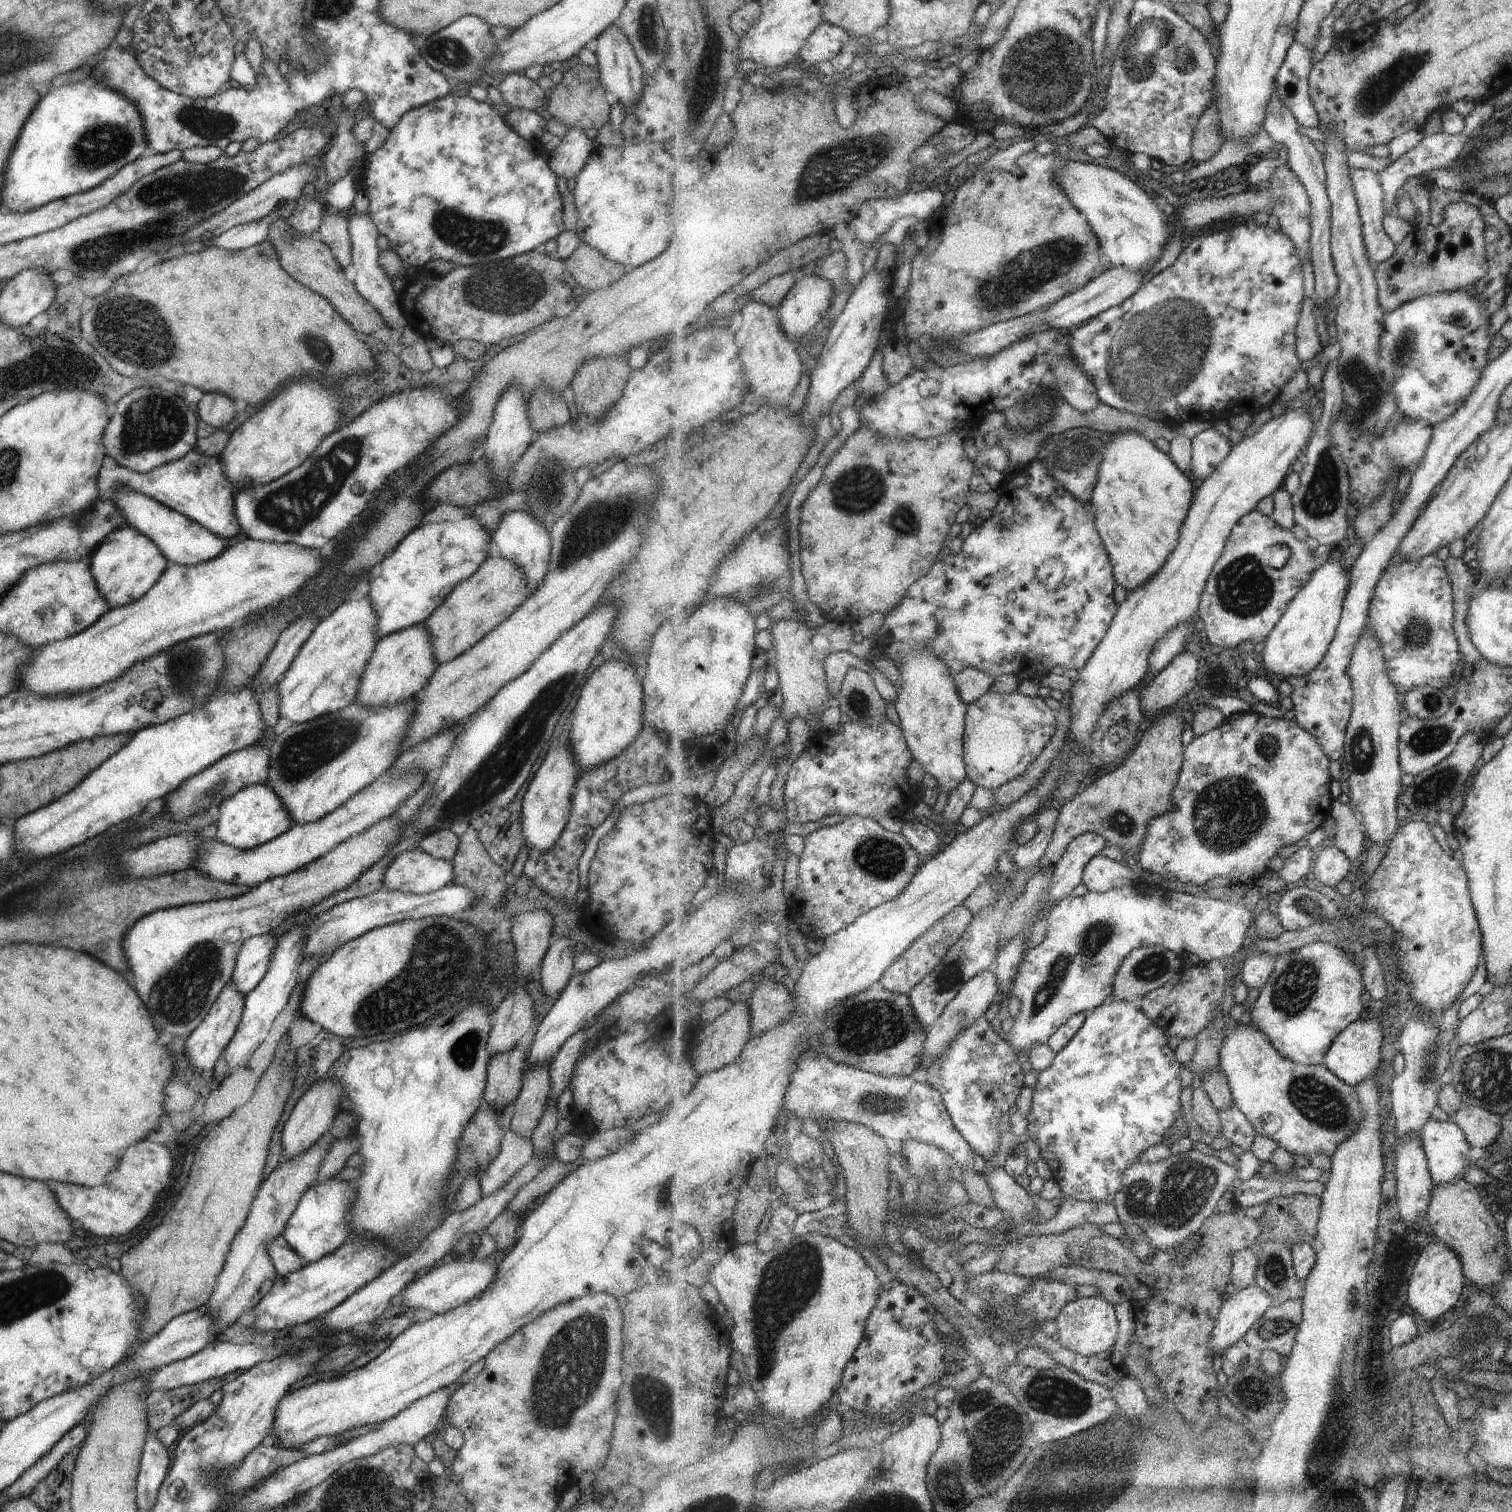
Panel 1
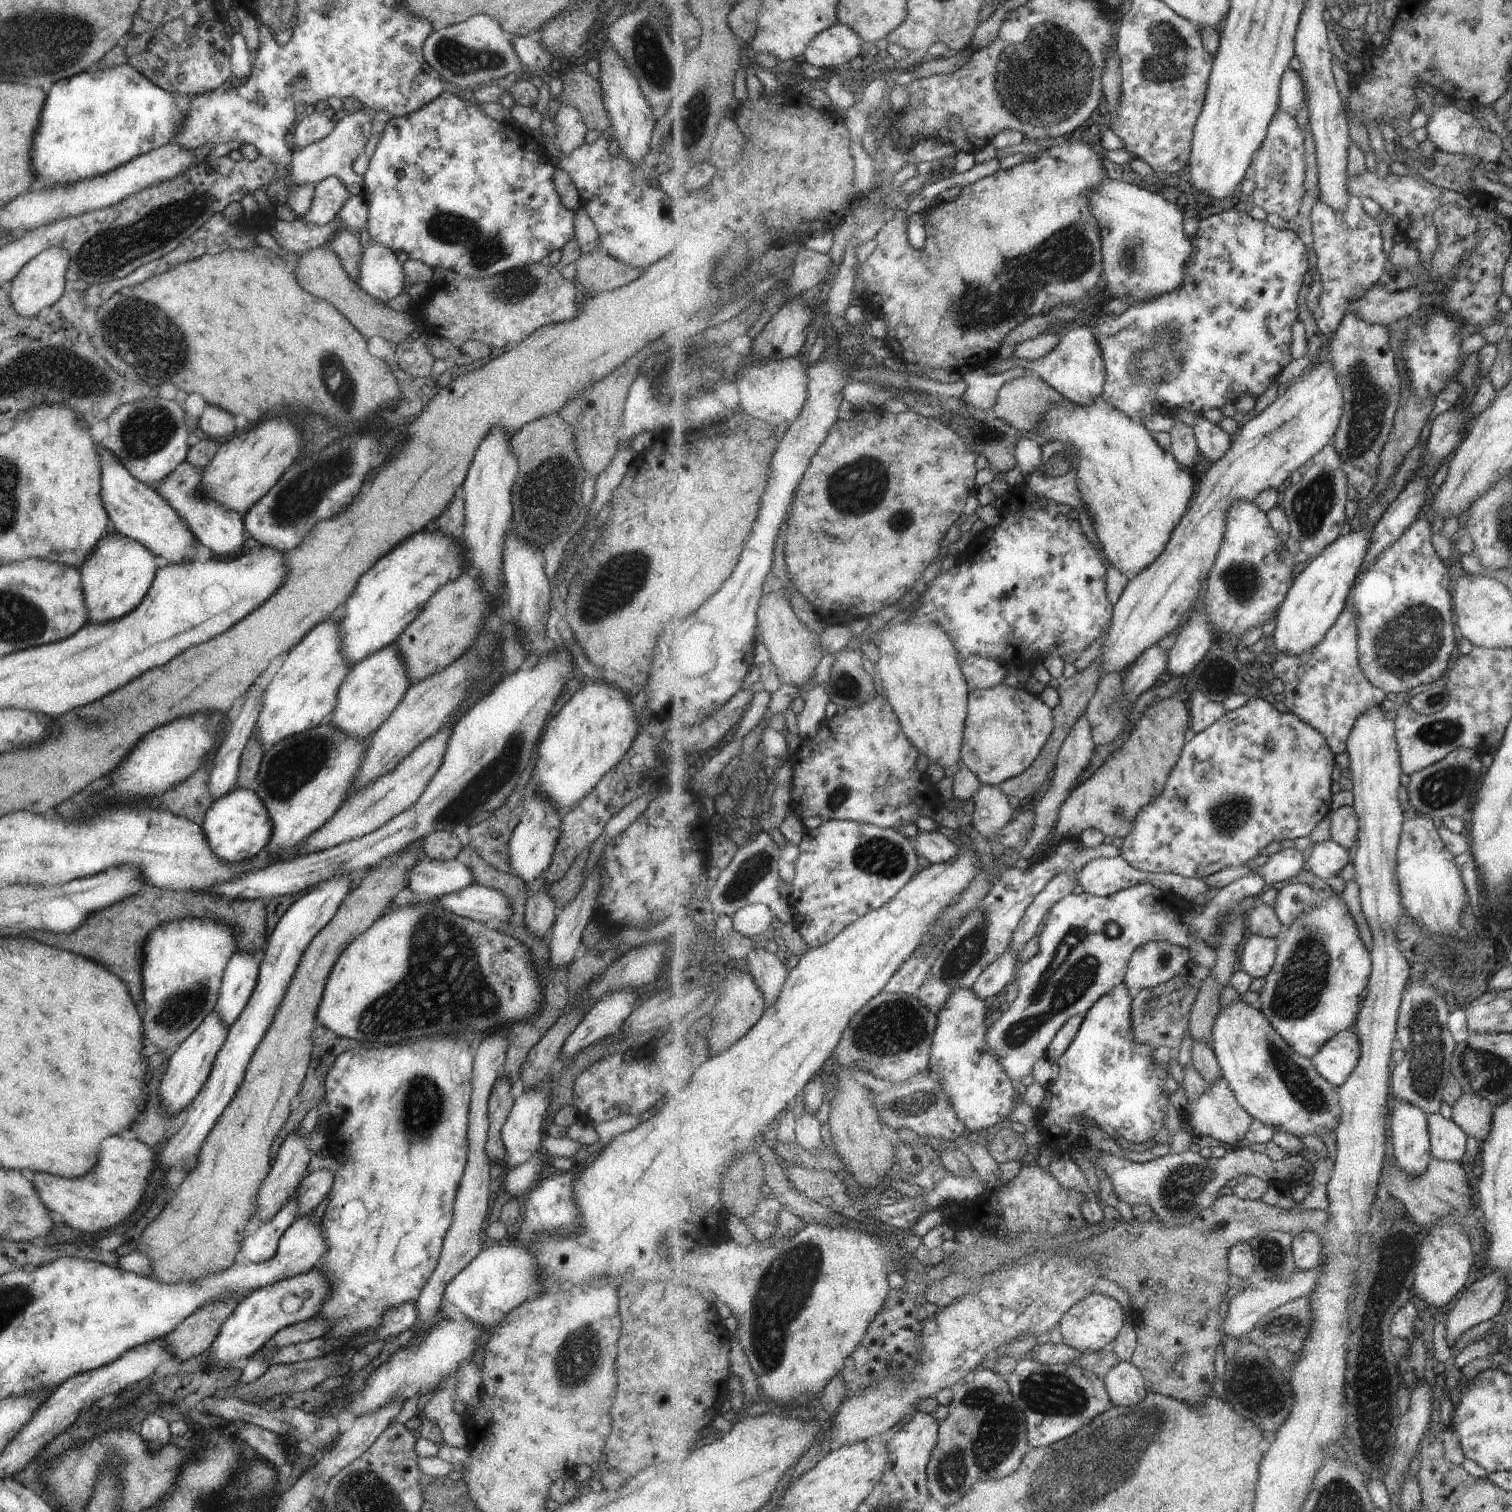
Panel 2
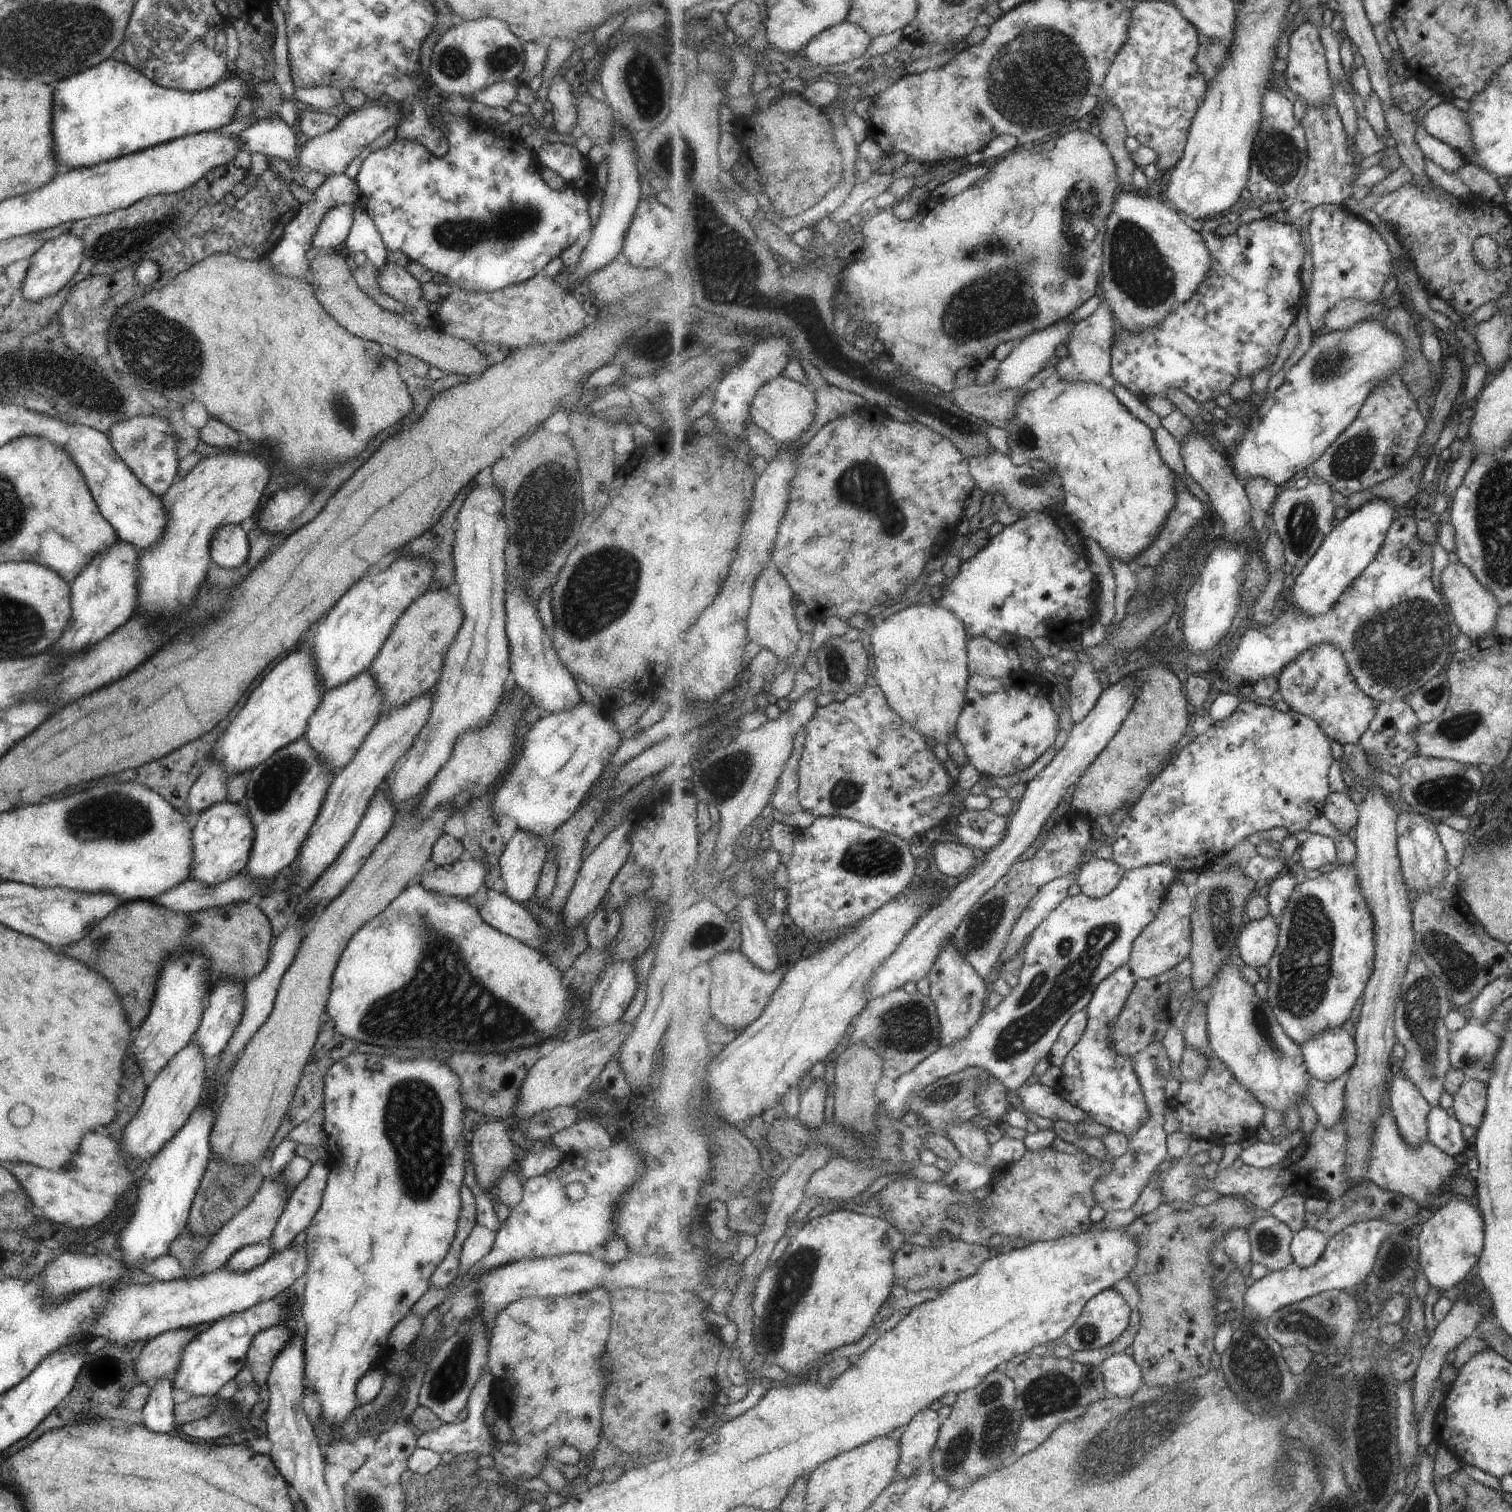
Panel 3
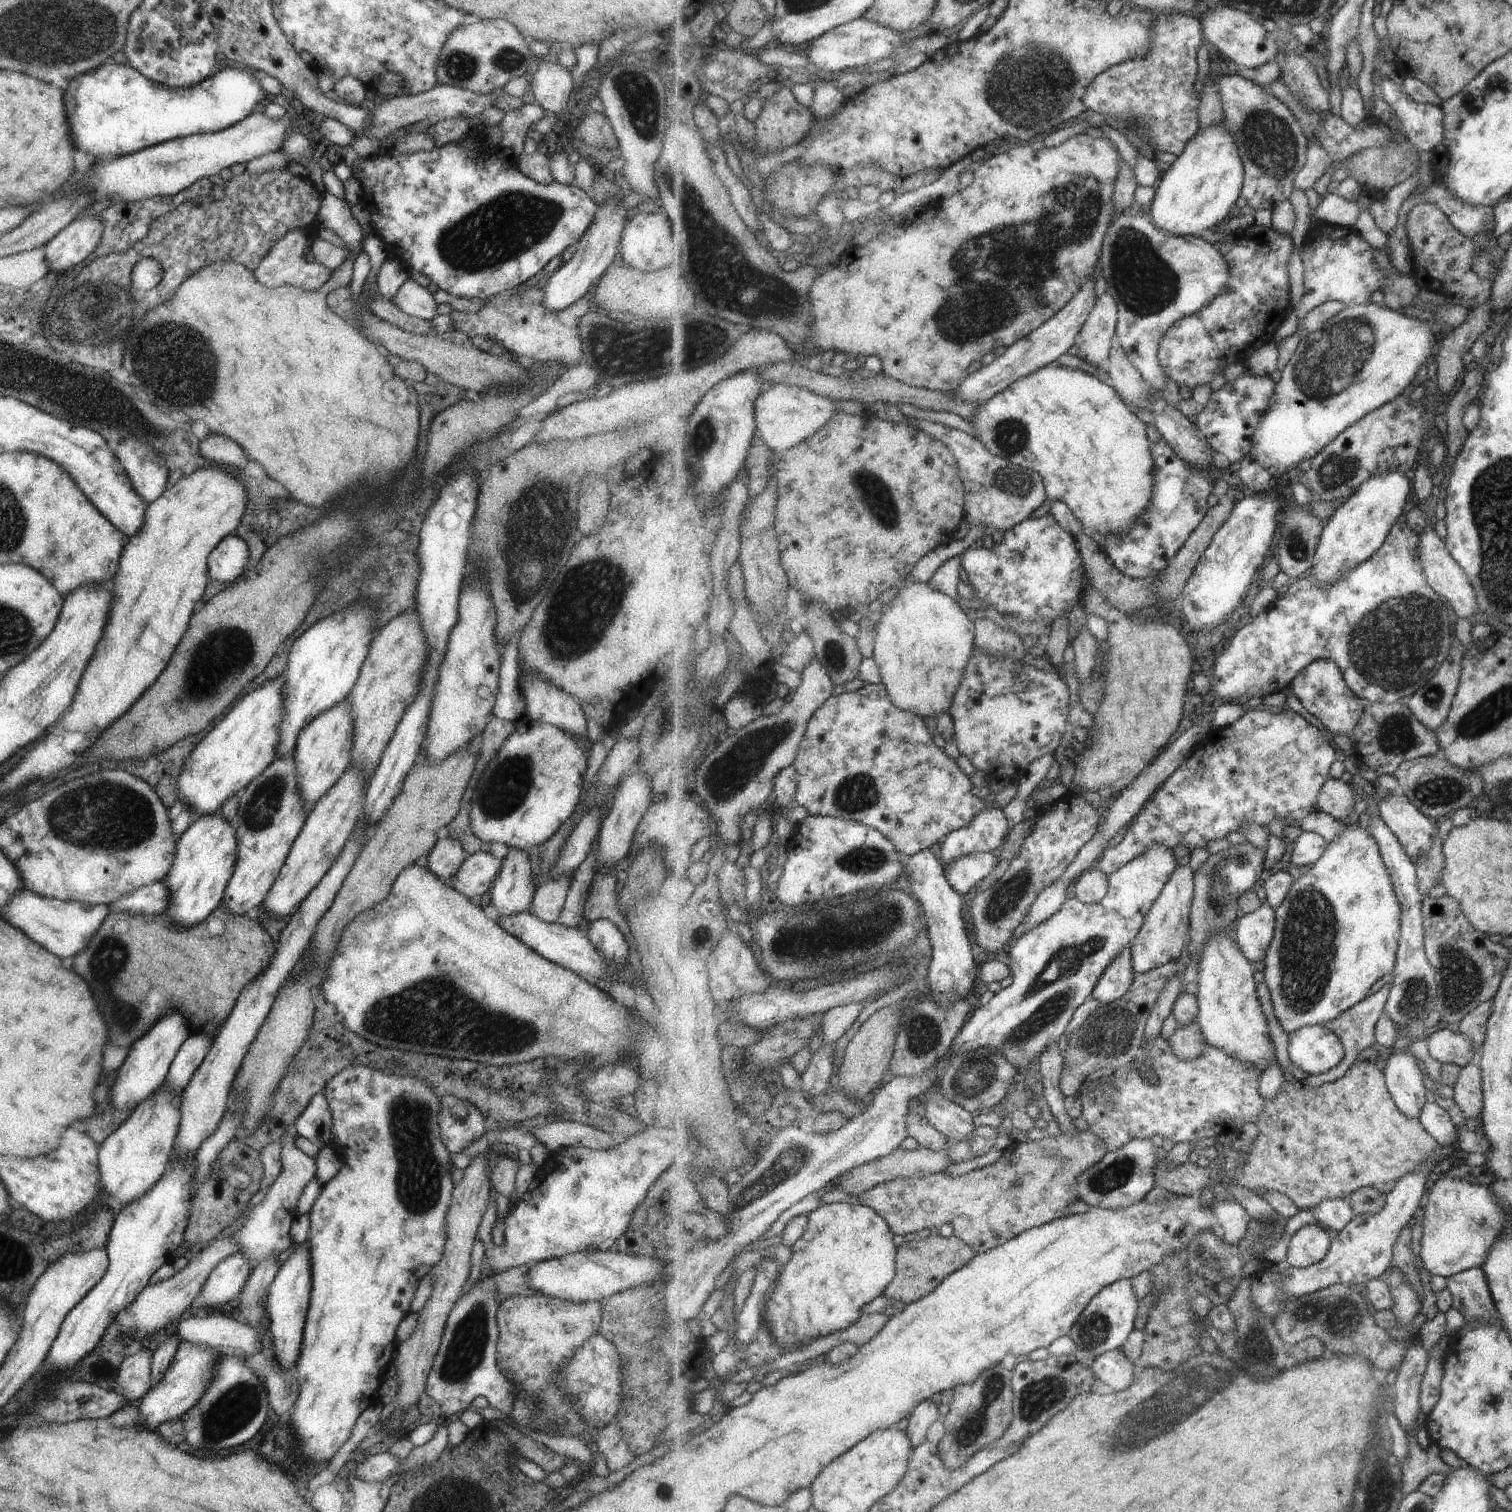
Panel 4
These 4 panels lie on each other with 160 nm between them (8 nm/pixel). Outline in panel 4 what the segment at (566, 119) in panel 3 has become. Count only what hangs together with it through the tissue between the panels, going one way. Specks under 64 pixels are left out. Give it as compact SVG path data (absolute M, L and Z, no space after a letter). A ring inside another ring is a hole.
M542 61L531 73L529 87L534 102L552 115L565 112L573 92L572 76L568 70L559 64Z

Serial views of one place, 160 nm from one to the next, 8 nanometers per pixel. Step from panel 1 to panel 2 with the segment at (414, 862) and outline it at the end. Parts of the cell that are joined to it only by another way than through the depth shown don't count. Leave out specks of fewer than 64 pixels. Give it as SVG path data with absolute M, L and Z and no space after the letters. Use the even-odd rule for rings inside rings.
M424 859L419 860L419 862L409 870L406 887L418 898L438 899L441 898L441 896L445 896L445 894L461 892L461 890L473 883L471 870L455 859L444 860L443 862Z

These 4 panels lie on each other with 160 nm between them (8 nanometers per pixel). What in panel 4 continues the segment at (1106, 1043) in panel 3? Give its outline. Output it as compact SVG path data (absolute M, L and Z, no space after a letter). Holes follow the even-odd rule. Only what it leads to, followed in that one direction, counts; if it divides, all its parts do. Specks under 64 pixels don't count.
M1129 946L1123 949L1123 952L1111 963L1111 966L1095 987L1092 996L1102 1006L1113 1004L1130 991L1136 975L1132 961L1132 950Z

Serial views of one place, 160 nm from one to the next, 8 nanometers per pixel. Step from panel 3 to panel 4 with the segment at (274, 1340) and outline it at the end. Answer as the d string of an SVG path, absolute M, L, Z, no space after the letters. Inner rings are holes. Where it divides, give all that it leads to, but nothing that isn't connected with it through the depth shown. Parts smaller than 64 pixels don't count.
M189 1312L178 1320L177 1337L181 1341L202 1344L219 1350L240 1348L247 1356L259 1352L260 1334L223 1314Z

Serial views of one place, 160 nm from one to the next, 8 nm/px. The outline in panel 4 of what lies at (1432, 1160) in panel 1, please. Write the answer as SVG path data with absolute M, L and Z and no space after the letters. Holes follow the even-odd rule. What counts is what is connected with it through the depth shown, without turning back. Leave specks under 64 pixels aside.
M1428 1102L1422 1108L1422 1115L1419 1120L1426 1127L1426 1131L1437 1140L1445 1151L1457 1143L1457 1128L1451 1121L1449 1112L1441 1108L1441 1106Z

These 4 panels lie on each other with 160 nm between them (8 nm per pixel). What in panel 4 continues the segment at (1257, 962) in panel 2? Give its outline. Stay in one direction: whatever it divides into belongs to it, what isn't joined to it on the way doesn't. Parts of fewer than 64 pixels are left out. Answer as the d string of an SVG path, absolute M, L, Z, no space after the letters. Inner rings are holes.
M1264 902L1259 910L1241 914L1233 933L1243 954L1252 963L1264 961L1276 936L1276 909Z

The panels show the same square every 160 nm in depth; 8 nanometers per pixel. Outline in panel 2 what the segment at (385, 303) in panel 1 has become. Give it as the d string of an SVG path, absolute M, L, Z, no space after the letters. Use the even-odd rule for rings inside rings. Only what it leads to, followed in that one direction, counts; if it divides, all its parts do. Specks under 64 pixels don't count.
M371 239L362 248L362 252L358 288L383 303L400 295L403 292L405 276L395 254Z

